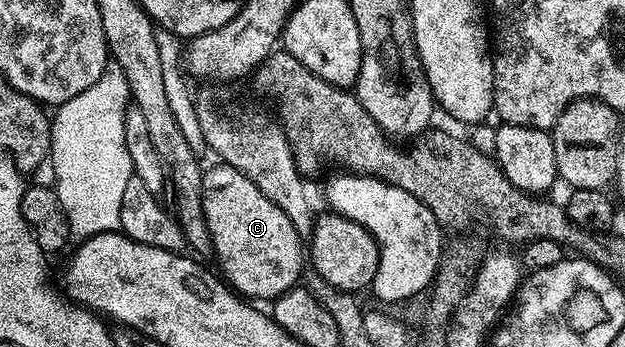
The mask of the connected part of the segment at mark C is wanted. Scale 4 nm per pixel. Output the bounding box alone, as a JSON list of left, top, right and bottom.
[202,166,305,301]

